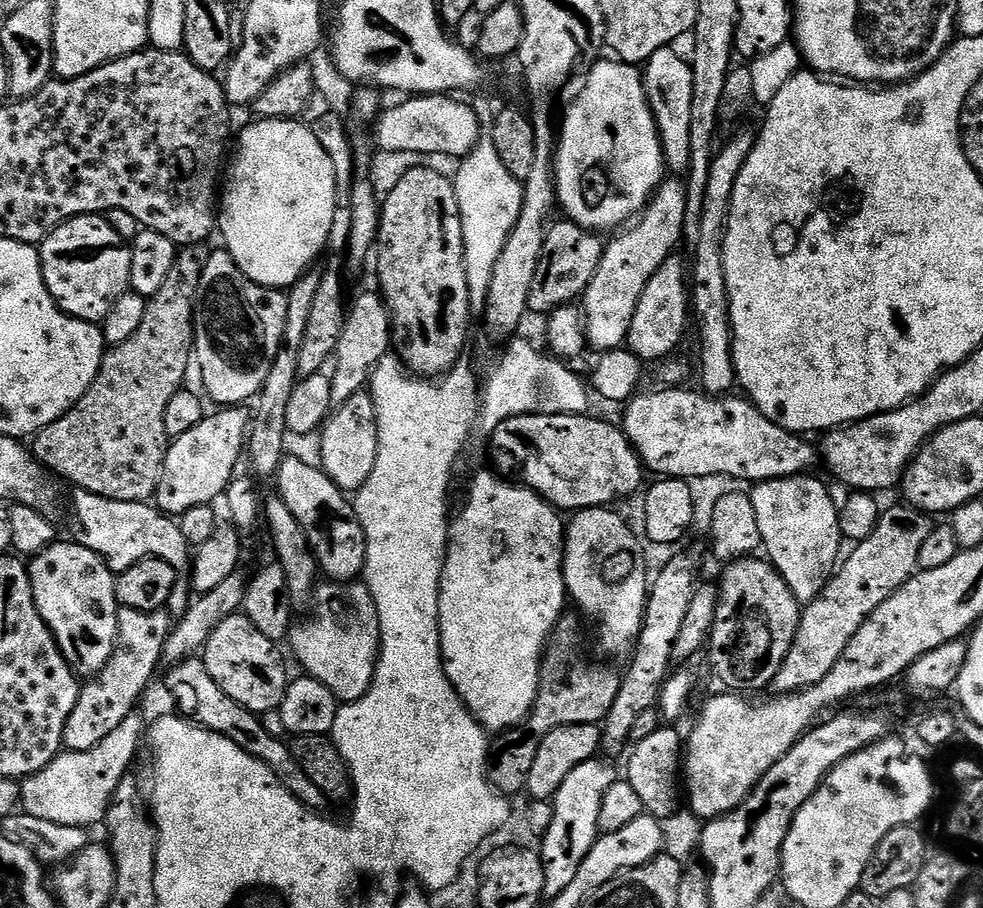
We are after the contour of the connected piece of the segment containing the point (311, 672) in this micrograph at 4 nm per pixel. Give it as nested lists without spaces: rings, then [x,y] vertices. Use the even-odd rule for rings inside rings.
[[[324,582],[317,587],[311,601],[312,617],[309,620],[293,623],[290,633],[290,643],[292,642],[292,652],[296,655],[298,663],[304,667],[303,671],[309,676],[313,676],[318,682],[322,682],[322,686],[326,686],[326,690],[330,690],[330,694],[334,694],[337,701],[345,704],[353,704],[358,698],[362,698],[362,694],[366,694],[366,690],[370,690],[372,679],[376,676],[376,661],[380,655],[380,623],[378,622],[378,610],[374,606],[374,598],[370,594],[370,590],[363,582]]]

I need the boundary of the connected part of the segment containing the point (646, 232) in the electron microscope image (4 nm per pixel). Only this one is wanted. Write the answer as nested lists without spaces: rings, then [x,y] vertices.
[[[665,179],[635,223],[617,231],[611,237],[613,240],[605,243],[602,262],[598,262],[598,270],[594,278],[590,278],[590,286],[582,297],[584,339],[591,351],[593,348],[593,353],[609,352],[627,341],[630,322],[638,298],[642,298],[642,290],[646,290],[646,282],[650,282],[658,266],[681,247],[686,200],[685,181]]]

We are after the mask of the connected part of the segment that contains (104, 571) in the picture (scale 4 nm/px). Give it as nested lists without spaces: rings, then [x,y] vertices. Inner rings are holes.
[[[57,540],[46,550],[31,557],[28,564],[28,577],[31,578],[32,593],[38,612],[47,622],[47,626],[54,634],[66,662],[72,667],[72,671],[80,678],[97,676],[110,662],[110,654],[116,649],[118,638],[117,614],[119,604],[116,596],[115,573],[107,568],[107,564],[100,555],[94,553],[82,542],[63,542]]]

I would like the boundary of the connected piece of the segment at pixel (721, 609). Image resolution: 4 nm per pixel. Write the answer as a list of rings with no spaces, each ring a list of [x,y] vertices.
[[[736,559],[724,568],[724,577],[718,580],[712,635],[706,645],[706,657],[717,678],[736,694],[756,694],[752,692],[771,685],[794,642],[802,611],[776,569],[767,559],[756,559]]]

